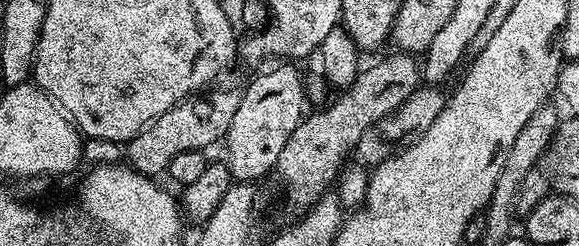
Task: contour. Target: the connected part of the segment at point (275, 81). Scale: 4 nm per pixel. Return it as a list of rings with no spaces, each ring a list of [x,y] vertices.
[[[282,63],[279,69],[270,69],[267,73],[262,73],[246,90],[241,90],[236,107],[236,115],[232,115],[232,123],[228,127],[224,138],[226,154],[224,160],[230,169],[230,176],[238,183],[258,183],[261,177],[266,177],[275,172],[278,168],[280,151],[284,151],[284,143],[288,143],[288,135],[296,131],[296,127],[301,123],[306,101],[308,102],[308,89],[302,85],[302,77],[294,69],[289,69],[289,64]]]

